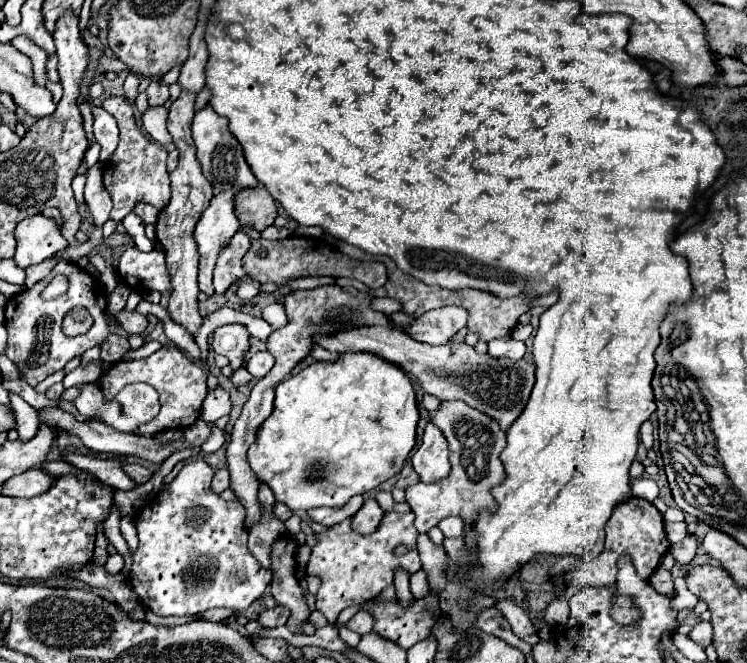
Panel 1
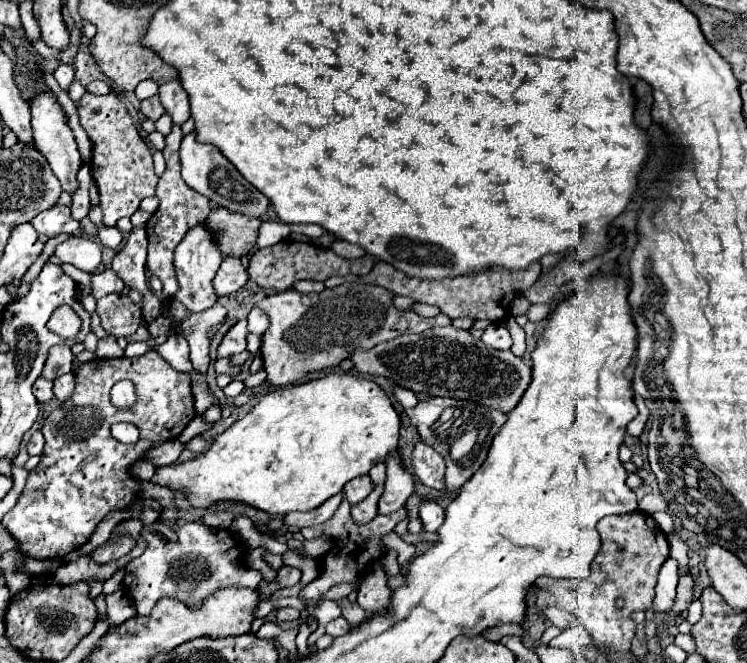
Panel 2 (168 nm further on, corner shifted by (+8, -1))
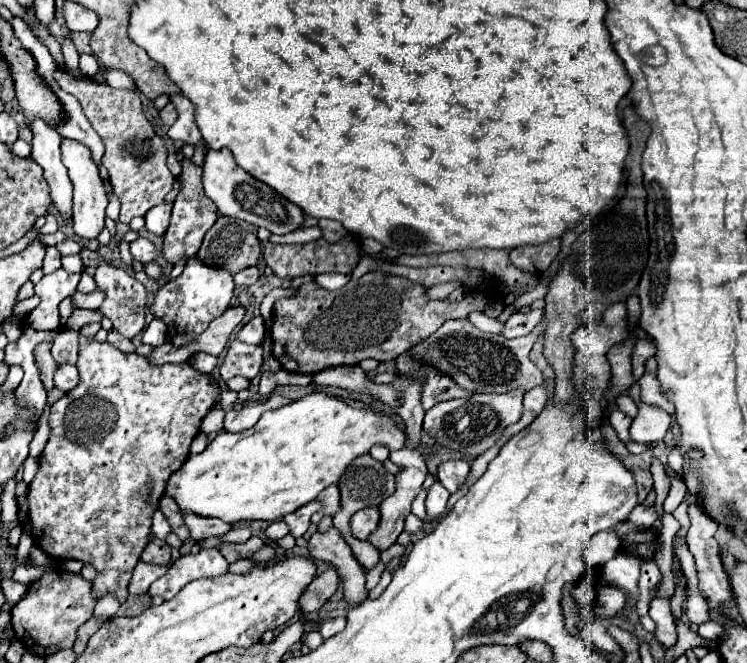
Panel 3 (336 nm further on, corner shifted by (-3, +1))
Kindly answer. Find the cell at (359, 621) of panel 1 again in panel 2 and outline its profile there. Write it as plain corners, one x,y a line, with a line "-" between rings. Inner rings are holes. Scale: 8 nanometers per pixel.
337,617
337,619
333,619
333,621
327,623
325,633
331,635
331,637
339,637
339,635
345,635
349,629
351,629
351,627
349,627
349,623
345,621
345,617

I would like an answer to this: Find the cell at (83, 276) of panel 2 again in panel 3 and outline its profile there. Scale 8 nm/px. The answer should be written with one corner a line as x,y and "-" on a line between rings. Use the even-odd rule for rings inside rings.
80,254
64,256
61,259
62,267
70,273
82,274
85,270
85,266
82,262

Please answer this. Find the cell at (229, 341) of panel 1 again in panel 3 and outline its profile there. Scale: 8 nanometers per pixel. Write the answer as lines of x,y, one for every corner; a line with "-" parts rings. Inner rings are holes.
258,315
236,333
236,339
240,339
242,343
248,343
248,345
260,345
264,339
264,333
266,333
266,325
264,325
262,315

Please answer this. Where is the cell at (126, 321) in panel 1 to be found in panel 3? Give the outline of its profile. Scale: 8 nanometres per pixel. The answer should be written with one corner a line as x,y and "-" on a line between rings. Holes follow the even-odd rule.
102,263
94,275
106,293
100,311
112,321
112,329
132,339
146,327
146,289
126,271

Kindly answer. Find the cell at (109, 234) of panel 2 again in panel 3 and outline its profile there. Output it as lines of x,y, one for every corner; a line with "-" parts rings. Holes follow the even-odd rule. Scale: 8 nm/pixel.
138,237
136,241
130,243
130,253
132,253
132,257
134,257
136,261
140,261
140,263
150,263
150,261
154,259
154,255
156,255
156,247
154,247
152,241
148,241
148,239
144,239
144,237

